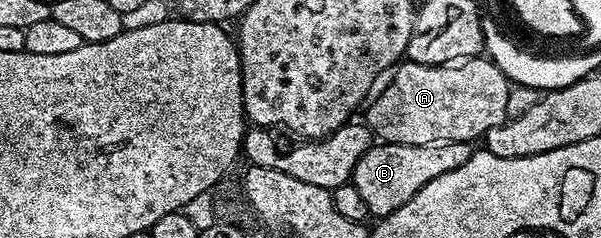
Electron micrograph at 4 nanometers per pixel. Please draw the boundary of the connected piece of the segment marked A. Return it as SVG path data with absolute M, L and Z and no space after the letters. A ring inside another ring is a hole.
M485 56L471 57L453 65L421 65L406 59L393 70L392 76L394 78L383 87L382 94L378 98L375 96L364 109L365 124L370 126L375 138L383 142L392 145L419 145L437 141L474 143L477 137L478 140L485 138L492 127L508 120L506 108L510 105L511 82L500 71L500 67Z

